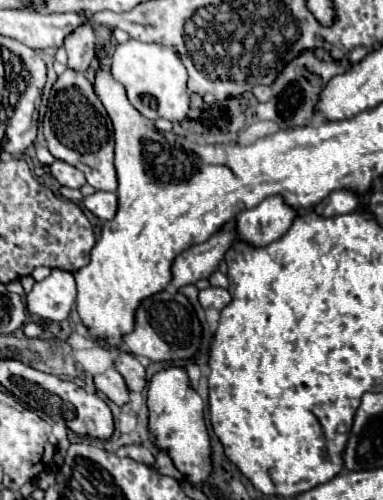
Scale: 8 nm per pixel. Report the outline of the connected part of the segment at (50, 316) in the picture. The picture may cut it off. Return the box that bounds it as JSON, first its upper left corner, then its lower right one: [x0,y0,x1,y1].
[25,270,75,322]

